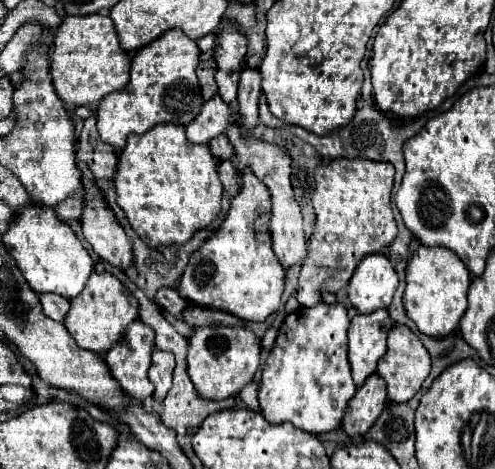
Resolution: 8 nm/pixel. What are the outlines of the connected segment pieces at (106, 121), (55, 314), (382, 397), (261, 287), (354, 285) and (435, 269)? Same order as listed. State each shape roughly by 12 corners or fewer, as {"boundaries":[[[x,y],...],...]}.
{"boundaries":[[[170,29],[132,59],[98,107],[116,151],[202,107],[198,45]],[[40,295],[42,311],[54,321],[64,321],[70,309],[66,297]],[[376,373],[356,391],[342,429],[364,435],[386,405],[386,383]],[[242,173],[220,229],[190,257],[186,301],[242,321],[280,307],[270,193]],[[366,255],[350,279],[360,313],[388,307],[398,273],[386,255]],[[420,245],[406,267],[406,315],[436,339],[458,329],[470,271]]]}

